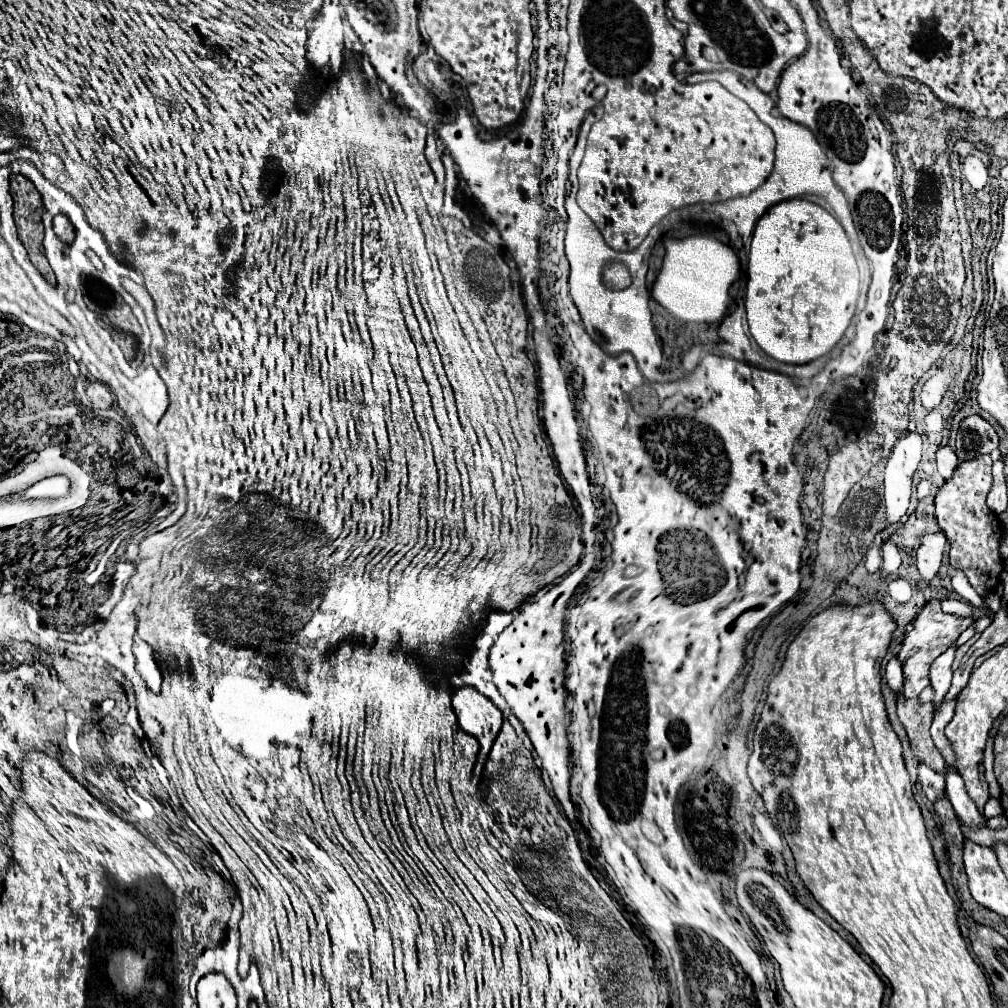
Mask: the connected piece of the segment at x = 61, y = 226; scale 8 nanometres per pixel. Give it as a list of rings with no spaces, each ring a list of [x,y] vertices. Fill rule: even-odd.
[[[57,214],[53,218],[53,230],[67,244],[71,244],[75,240],[75,228],[73,228],[73,224],[69,222],[69,218],[65,214]]]

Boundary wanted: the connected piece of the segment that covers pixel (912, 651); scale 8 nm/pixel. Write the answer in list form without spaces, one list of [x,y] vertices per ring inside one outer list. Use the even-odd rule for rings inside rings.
[[[929,600],[921,614],[915,618],[911,630],[905,634],[905,642],[899,650],[899,660],[903,666],[903,694],[907,698],[917,698],[925,686],[929,686],[929,666],[937,656],[941,656],[951,642],[957,640],[957,636],[973,622],[973,618],[959,618],[953,614],[945,614],[941,610],[939,600]]]

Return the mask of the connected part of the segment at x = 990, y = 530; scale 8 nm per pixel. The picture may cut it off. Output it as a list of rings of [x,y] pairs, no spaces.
[[[985,454],[975,460],[961,462],[947,484],[935,496],[935,518],[951,544],[951,566],[963,570],[971,586],[981,596],[985,594],[985,590],[995,590],[999,572],[1003,570],[1003,558],[997,550],[1001,540],[1001,522],[999,516],[985,504],[991,482],[991,458]]]

